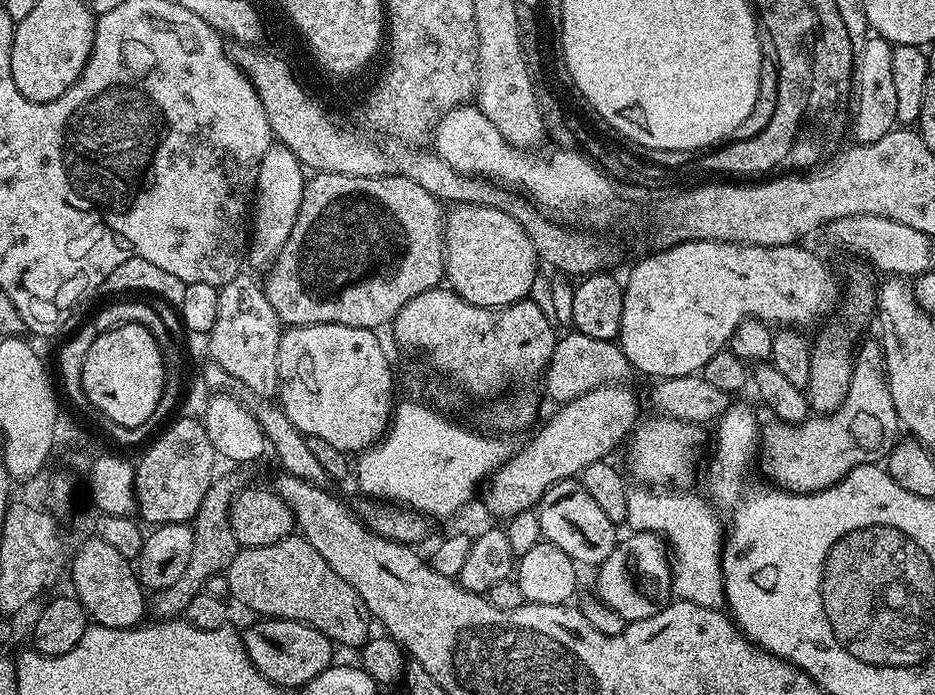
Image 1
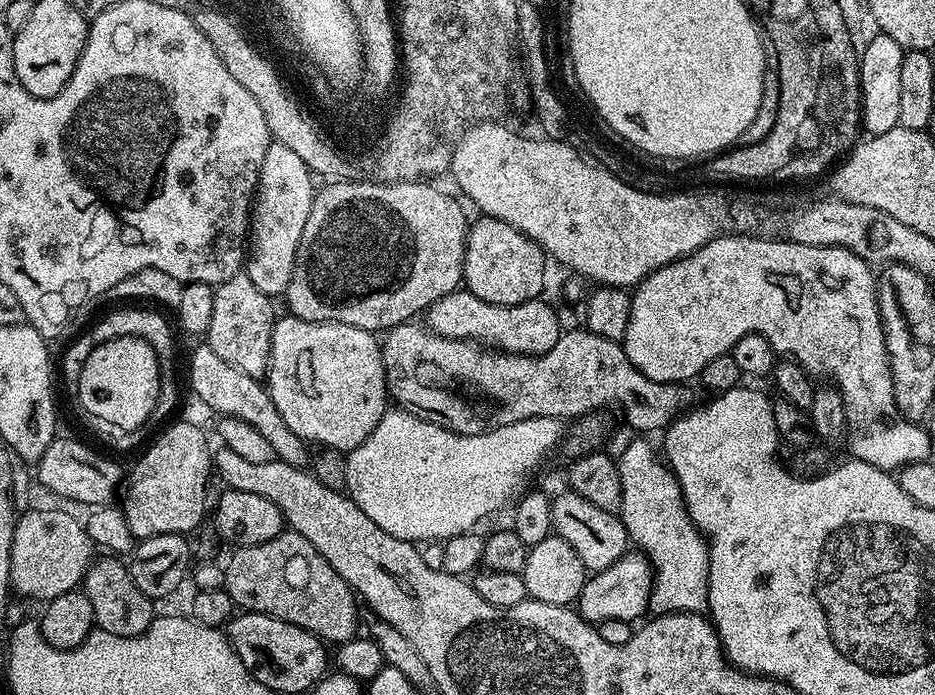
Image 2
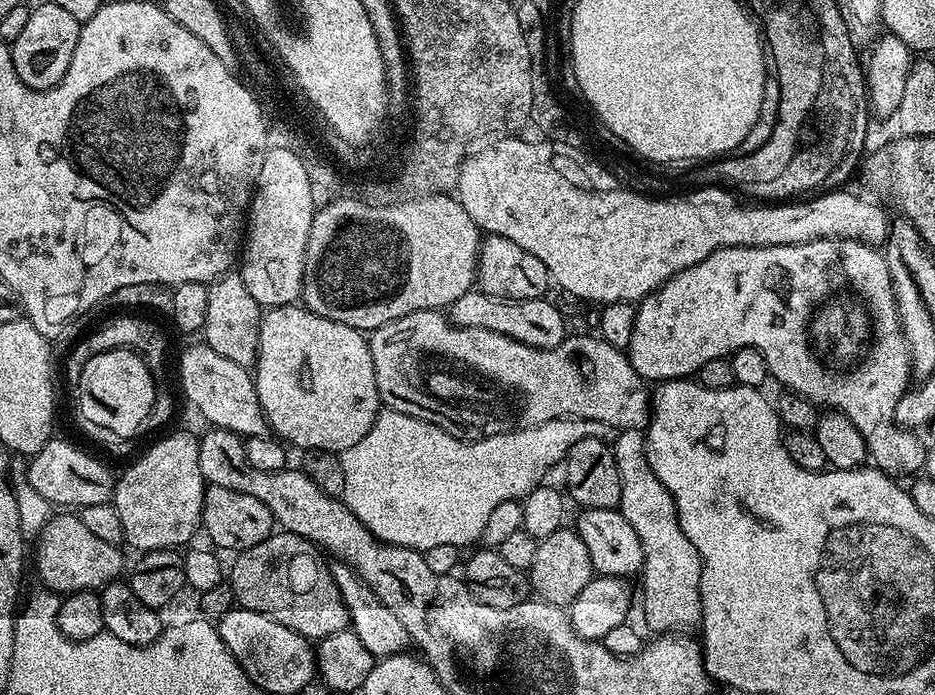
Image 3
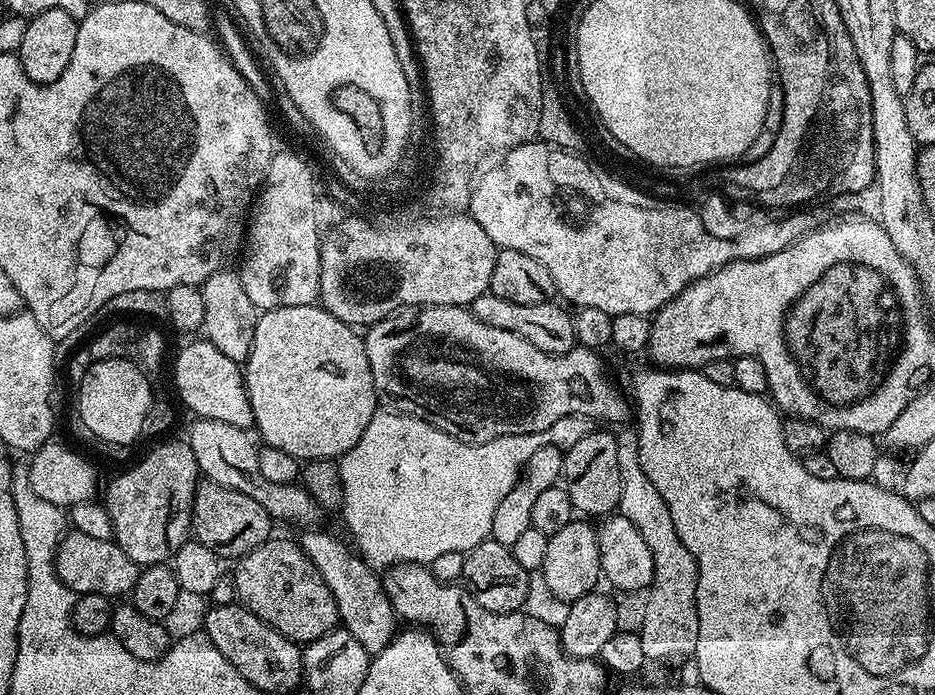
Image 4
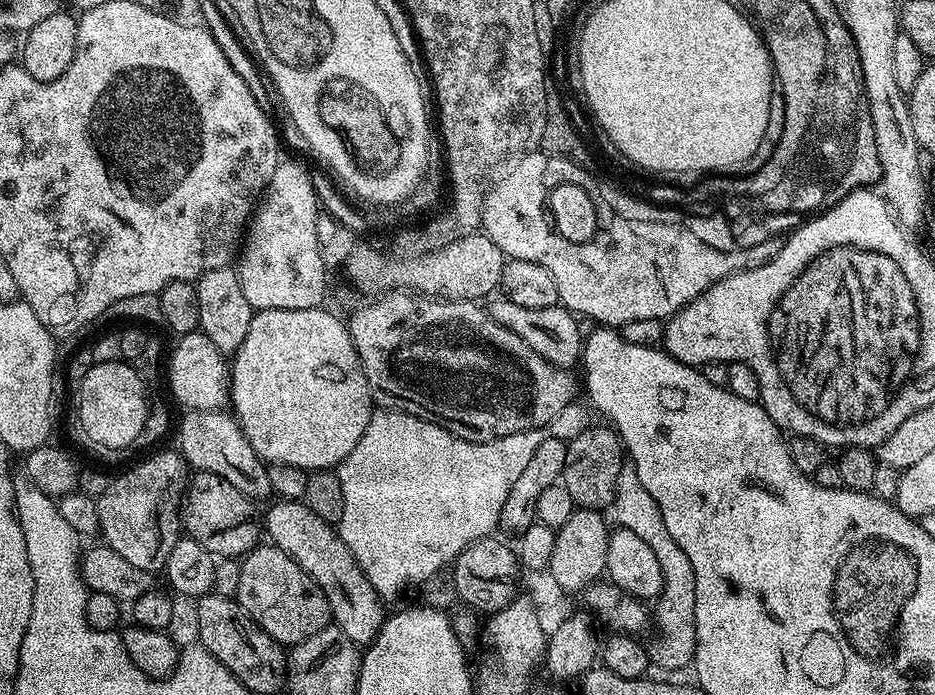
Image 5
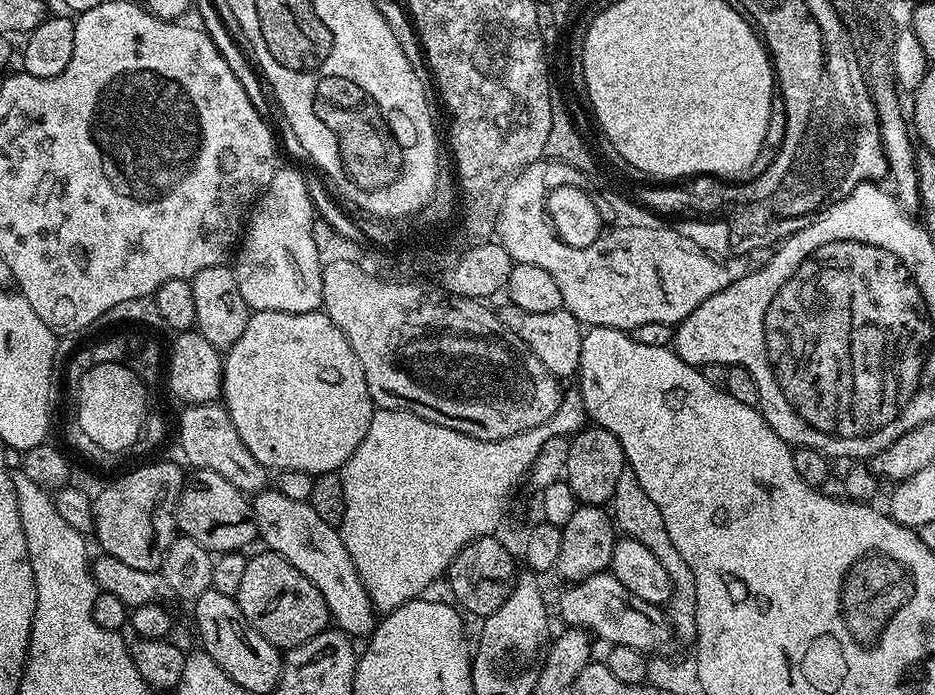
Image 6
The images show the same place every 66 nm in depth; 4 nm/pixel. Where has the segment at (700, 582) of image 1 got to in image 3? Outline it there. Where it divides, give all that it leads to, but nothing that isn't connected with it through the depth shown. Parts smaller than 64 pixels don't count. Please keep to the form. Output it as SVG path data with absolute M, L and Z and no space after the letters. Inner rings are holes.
M645 429L617 431L616 440L611 441L614 462L618 462L618 474L622 482L622 498L619 511L634 526L638 542L642 542L644 555L644 624L652 634L680 634L699 625L702 620L700 601L701 560L694 542L686 538L678 522L676 503L662 486L662 482L650 470L648 459L644 456L646 442Z

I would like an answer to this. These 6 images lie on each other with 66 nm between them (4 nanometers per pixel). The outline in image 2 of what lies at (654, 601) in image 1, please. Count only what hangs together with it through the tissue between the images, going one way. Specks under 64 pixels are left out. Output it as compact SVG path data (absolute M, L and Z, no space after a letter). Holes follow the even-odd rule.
M639 550L624 553L614 566L589 575L580 592L578 611L589 624L599 626L604 620L627 620L636 622L643 612L649 611L648 603L652 594L652 563Z

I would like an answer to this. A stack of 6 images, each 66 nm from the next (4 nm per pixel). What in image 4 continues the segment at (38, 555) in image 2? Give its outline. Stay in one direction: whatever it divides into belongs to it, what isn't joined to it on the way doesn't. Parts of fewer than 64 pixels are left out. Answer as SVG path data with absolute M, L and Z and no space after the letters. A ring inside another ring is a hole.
M68 530L65 531L60 547L56 550L58 578L62 578L62 582L77 594L89 592L109 598L127 597L138 582L141 571L141 565L132 561L130 554L126 554L126 550L122 550L115 539L86 538L86 534Z

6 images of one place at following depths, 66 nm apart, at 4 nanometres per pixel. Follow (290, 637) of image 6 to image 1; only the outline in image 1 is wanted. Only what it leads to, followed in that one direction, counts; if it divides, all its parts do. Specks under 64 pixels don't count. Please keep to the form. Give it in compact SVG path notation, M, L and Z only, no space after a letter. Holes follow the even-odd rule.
M299 534L274 542L274 546L241 548L230 562L226 575L228 596L257 612L257 617L301 620L326 634L328 640L353 650L363 648L370 639L370 613L354 586L342 582L342 578L326 566L326 558Z

